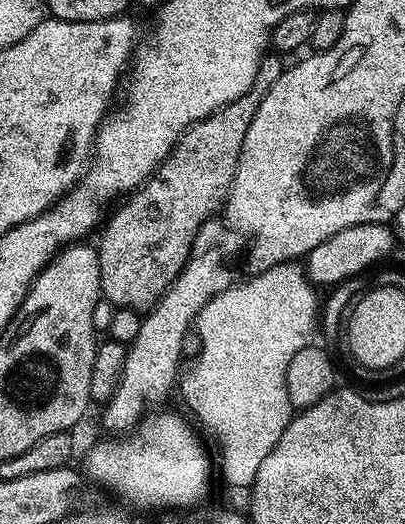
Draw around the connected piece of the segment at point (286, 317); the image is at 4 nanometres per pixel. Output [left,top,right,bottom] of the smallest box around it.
[177,264,321,490]

